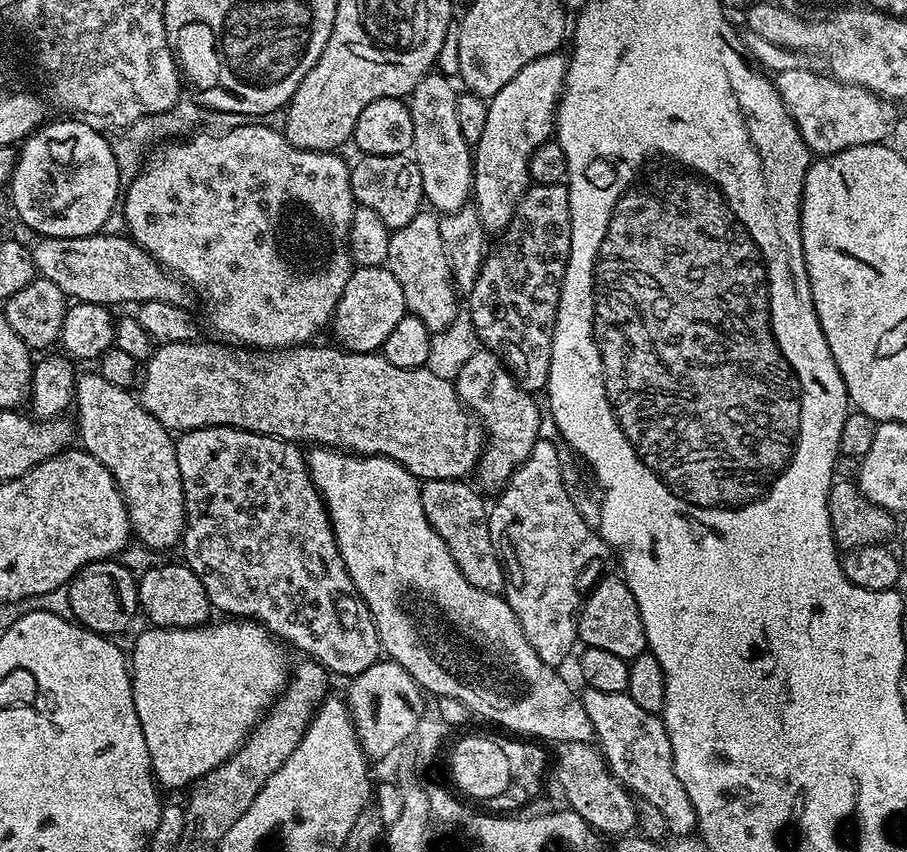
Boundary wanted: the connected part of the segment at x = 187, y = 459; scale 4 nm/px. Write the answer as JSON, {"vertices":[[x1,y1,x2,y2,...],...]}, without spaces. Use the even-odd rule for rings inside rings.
{"vertices":[[195,428,189,432,179,433,176,440,176,453,178,454,178,474,182,474,182,490,184,491,184,548,183,563,202,582,208,595,209,605,216,608,220,614,227,614,232,618,254,620,263,624,273,636,281,641,293,644,305,657,320,663,332,674,337,672,340,676,351,678,362,674,376,661,381,659,382,649,378,638,378,626,374,626,374,618,366,606,366,602,356,592,354,582,346,570,342,560,340,547,324,505,320,491,314,486,312,476,308,472,308,461,305,453,300,452,301,445,291,440,280,440,276,436,263,436,257,432,247,432,241,428]]}

